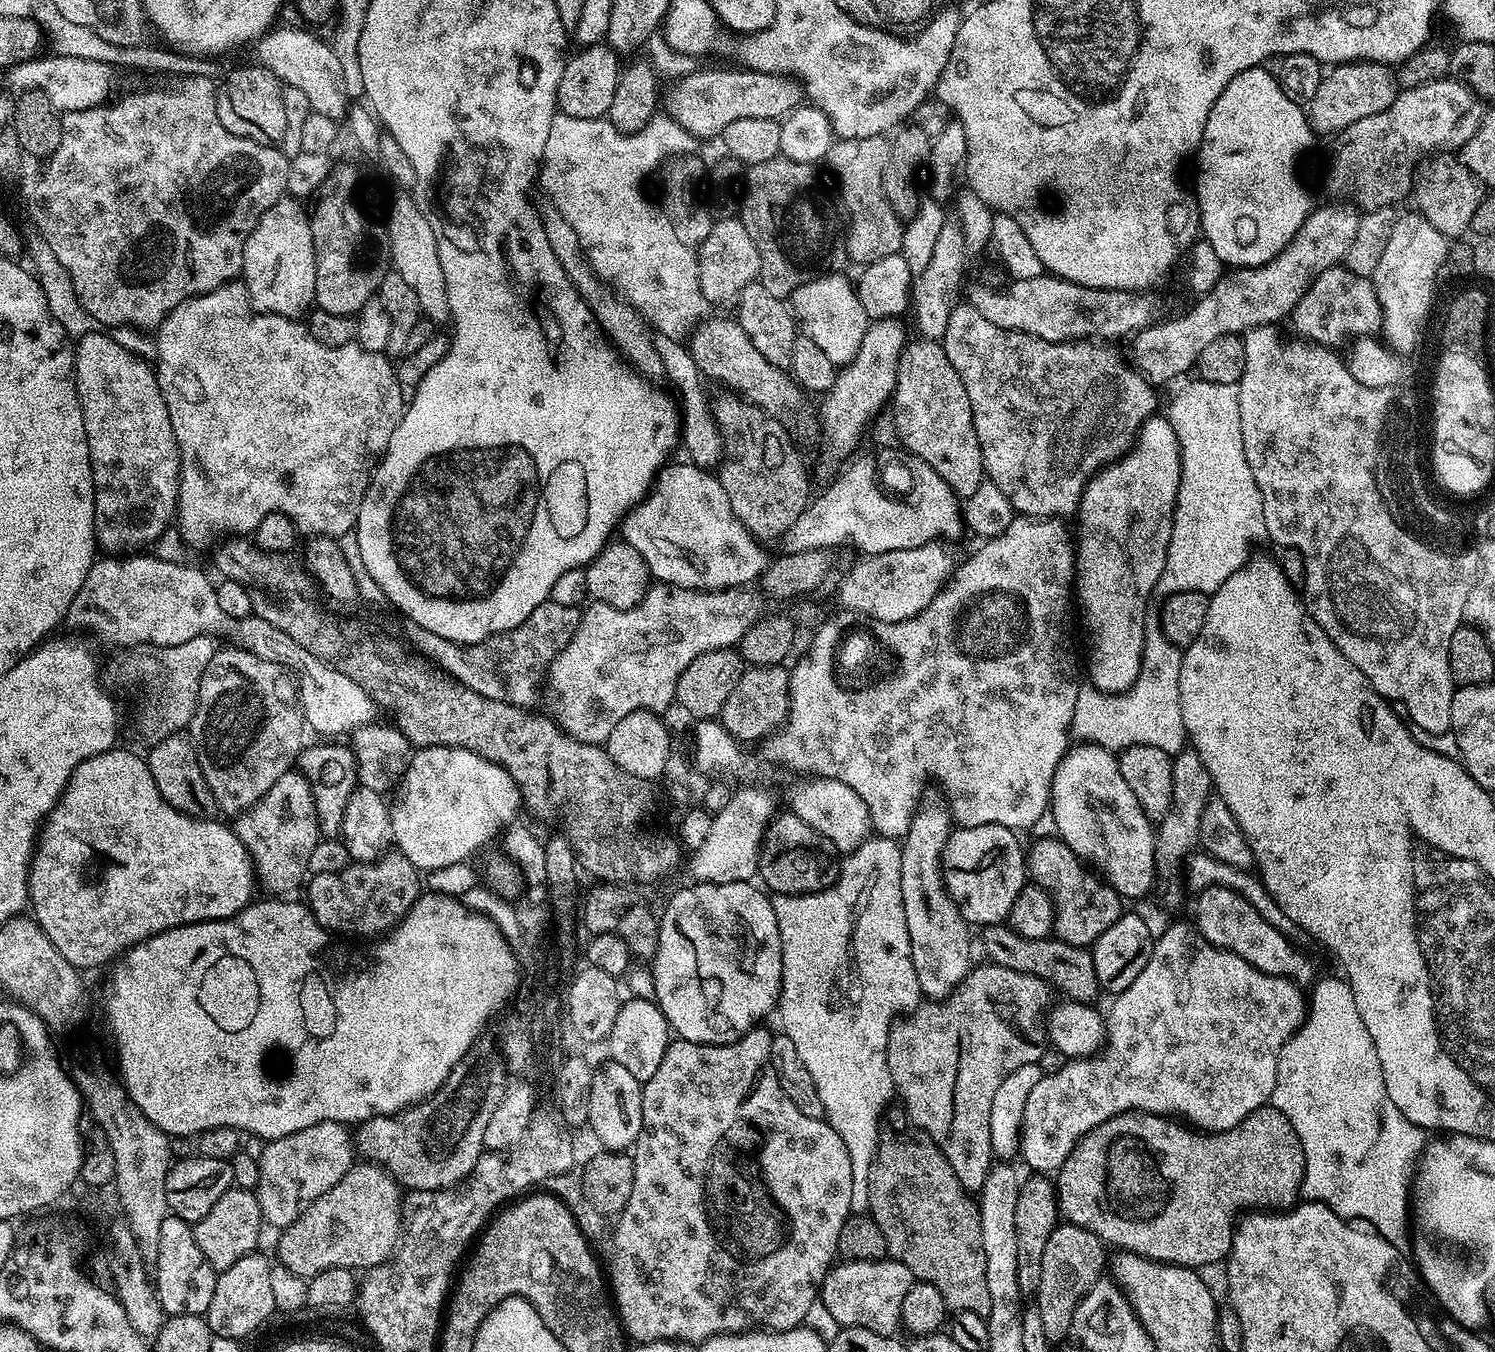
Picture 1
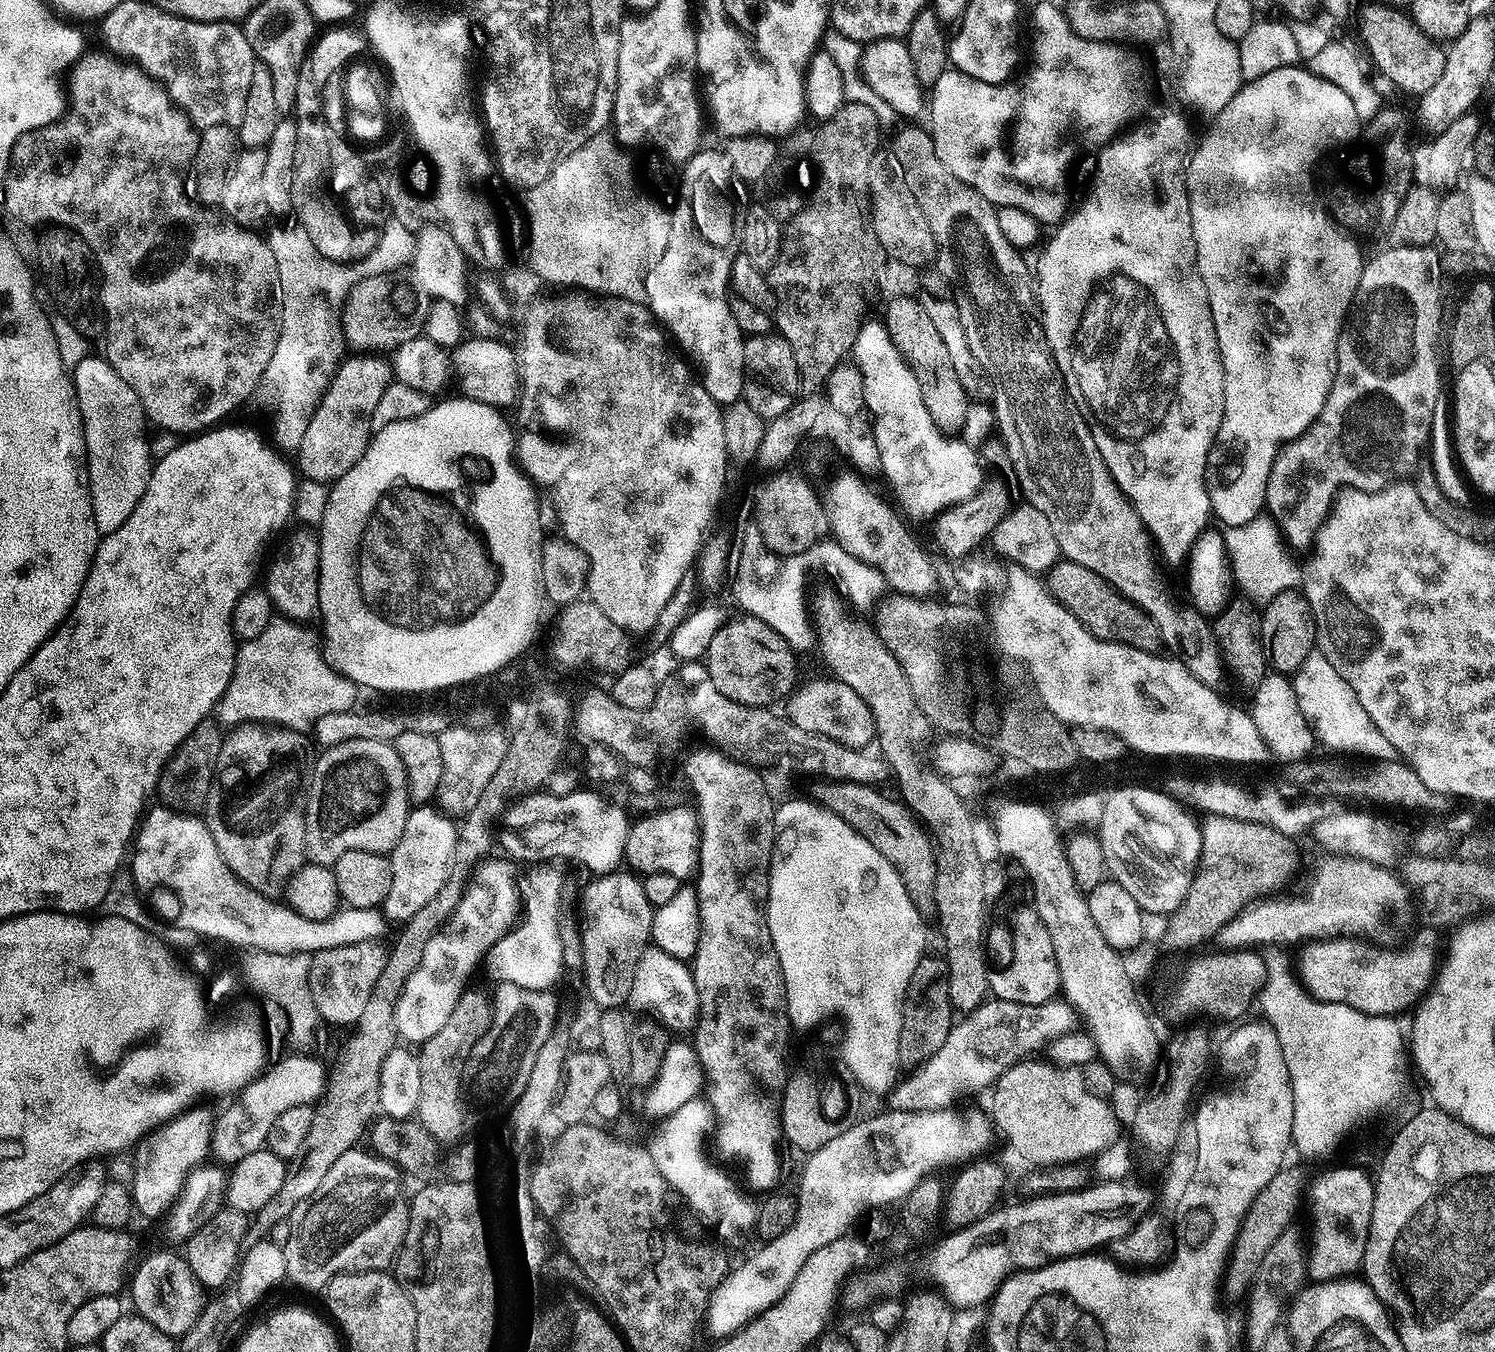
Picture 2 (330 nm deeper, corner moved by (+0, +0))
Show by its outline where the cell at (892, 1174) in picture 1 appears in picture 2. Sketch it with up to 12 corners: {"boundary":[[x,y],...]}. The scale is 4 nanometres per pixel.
{"boundary":[[926,954],[904,995],[898,1054],[915,1070],[954,1027],[948,961]]}

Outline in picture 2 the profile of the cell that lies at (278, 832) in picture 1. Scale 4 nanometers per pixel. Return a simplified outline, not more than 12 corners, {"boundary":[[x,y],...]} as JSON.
{"boundary":[[386,741],[320,753],[307,859],[391,853],[410,811]]}

